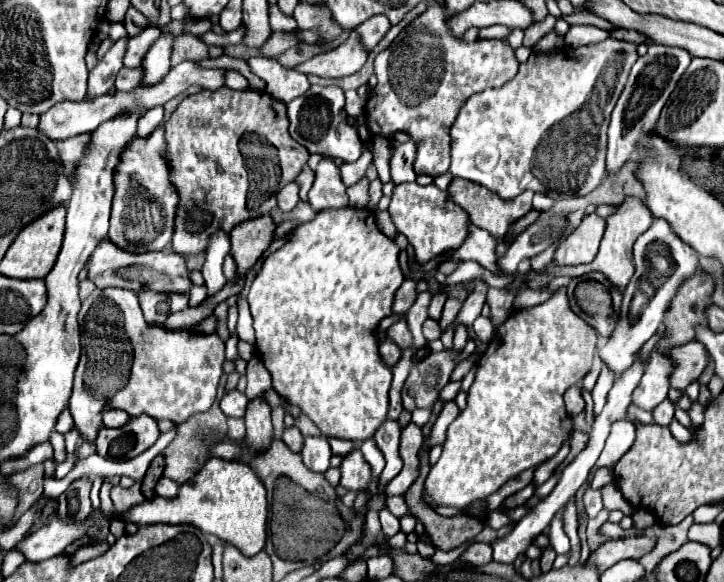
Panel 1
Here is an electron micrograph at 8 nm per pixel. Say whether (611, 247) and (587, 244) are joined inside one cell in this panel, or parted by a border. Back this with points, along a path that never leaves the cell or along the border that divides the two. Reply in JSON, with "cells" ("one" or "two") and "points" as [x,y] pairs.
{"cells":"two","points":[[553,262],[556,265],[561,266],[581,265],[590,263],[598,253],[605,232],[605,220]]}

